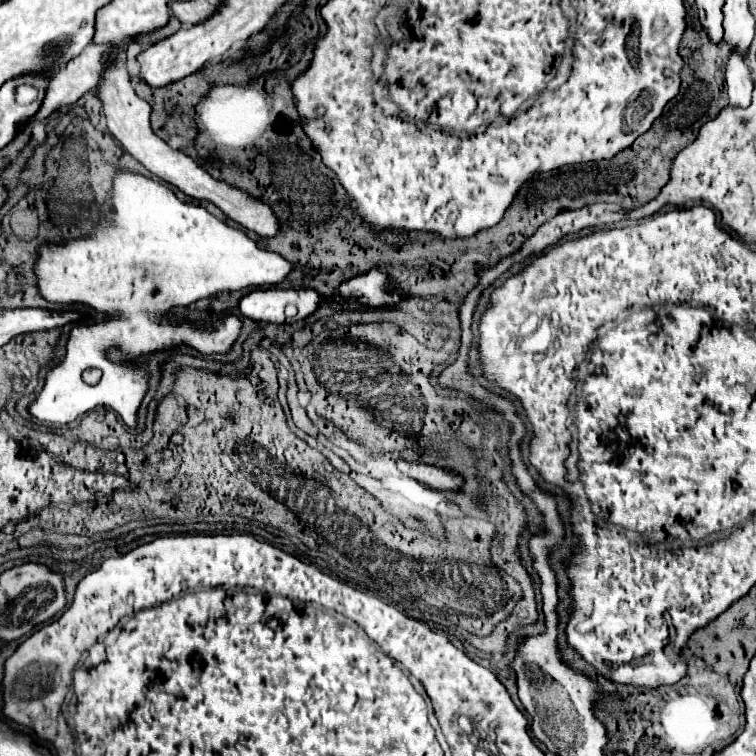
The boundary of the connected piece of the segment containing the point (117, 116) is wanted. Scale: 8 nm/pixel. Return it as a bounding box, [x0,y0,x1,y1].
[96,64,278,238]

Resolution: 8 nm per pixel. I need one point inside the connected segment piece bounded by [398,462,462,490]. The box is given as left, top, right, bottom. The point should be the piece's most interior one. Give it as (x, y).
(431, 475)

